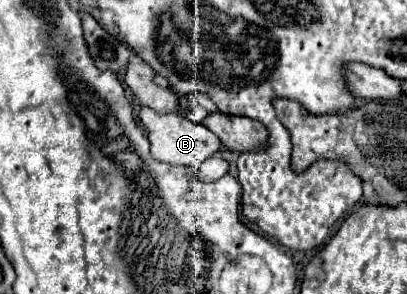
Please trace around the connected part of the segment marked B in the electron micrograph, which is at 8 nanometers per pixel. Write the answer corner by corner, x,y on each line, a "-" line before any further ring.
148,107
140,109
140,121
144,123
150,143
152,143
152,157
164,163
172,165
188,165
188,167
200,167
208,157
212,157
220,147
220,139
202,123
190,121
184,113
170,113
170,115
160,115

